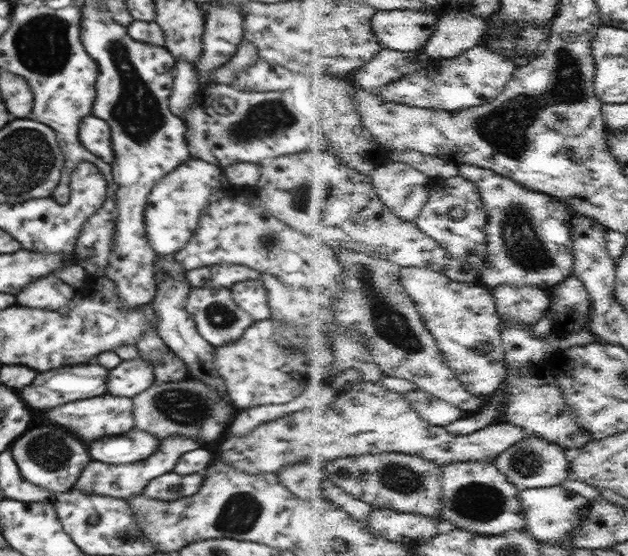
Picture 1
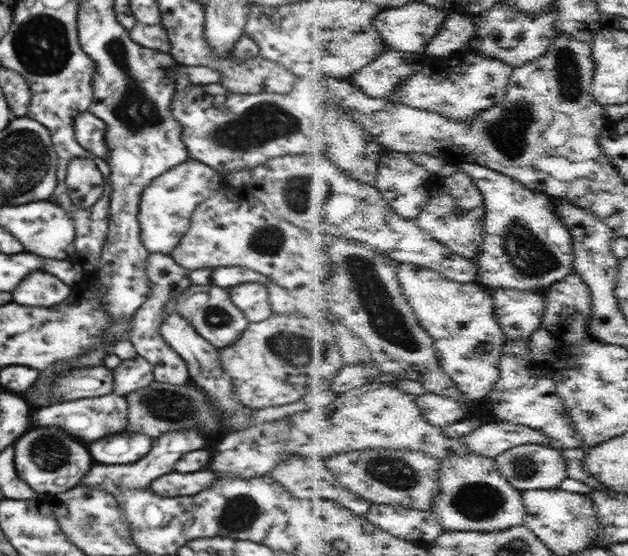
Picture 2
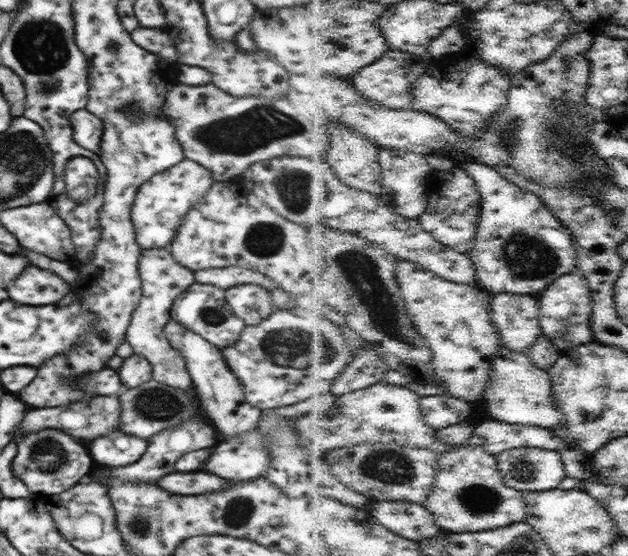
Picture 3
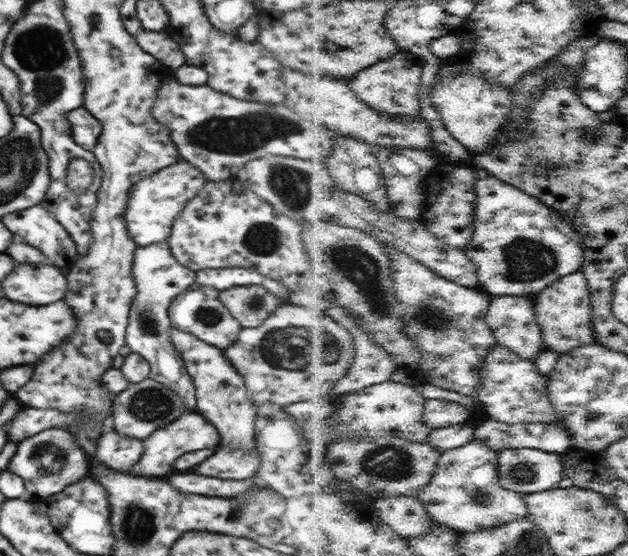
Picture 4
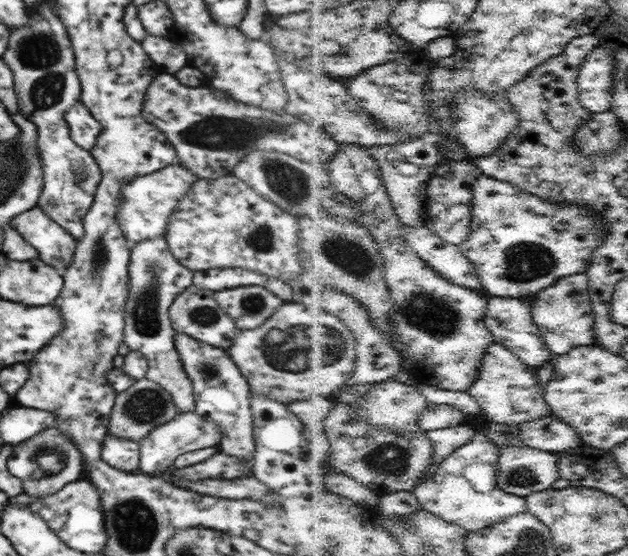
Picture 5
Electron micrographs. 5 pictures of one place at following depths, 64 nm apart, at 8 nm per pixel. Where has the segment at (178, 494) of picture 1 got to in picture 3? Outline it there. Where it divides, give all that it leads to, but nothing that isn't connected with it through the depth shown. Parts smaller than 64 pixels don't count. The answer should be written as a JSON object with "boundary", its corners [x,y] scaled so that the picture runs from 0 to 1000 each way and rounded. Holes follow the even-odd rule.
{"boundary":[[[322,845],[322,849],[312,849],[312,853],[306,853],[306,849],[268,853],[268,856],[258,856],[248,871],[271,888],[306,892],[306,888],[350,883],[350,878],[357,878],[357,874],[366,876],[369,863],[354,863],[349,856]]]}

